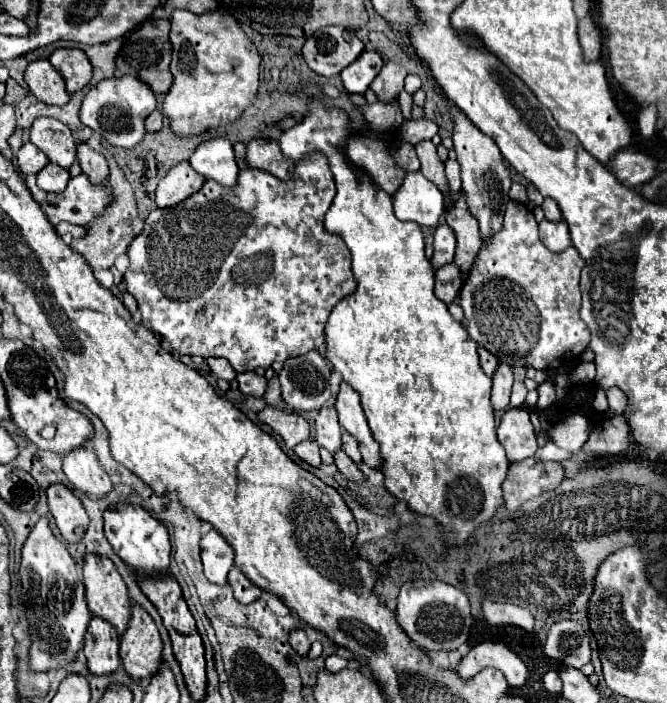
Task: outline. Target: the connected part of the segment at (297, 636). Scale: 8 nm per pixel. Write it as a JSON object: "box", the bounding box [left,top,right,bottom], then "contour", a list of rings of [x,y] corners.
{"box":[290,628,310,656],"contour":[[[302,628],[290,632],[290,646],[292,646],[300,656],[306,656],[306,654],[308,654],[310,642],[308,642],[308,638],[306,638],[306,634],[304,634]]]}

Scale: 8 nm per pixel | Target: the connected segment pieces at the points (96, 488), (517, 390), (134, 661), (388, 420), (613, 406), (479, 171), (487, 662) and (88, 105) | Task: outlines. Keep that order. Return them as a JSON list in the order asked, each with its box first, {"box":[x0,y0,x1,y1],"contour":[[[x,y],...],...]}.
[{"box":[64,444,112,500],"contour":[[[90,444],[64,456],[64,474],[76,490],[92,500],[102,500],[112,492],[112,482],[104,468],[98,464]]]},{"box":[510,382,526,406],"contour":[[[514,382],[514,388],[512,388],[512,402],[510,406],[524,406],[524,398],[526,398],[526,386],[522,382]]]},{"box":[120,606,162,682],"contour":[[[134,606],[128,630],[120,638],[120,658],[124,670],[136,682],[148,680],[160,670],[162,640],[154,620],[140,606]]]},{"box":[278,96,510,544],"contour":[[[312,96],[308,98],[306,118],[284,130],[278,140],[282,154],[292,162],[300,162],[310,152],[322,152],[328,158],[338,192],[326,212],[324,228],[342,238],[352,254],[356,290],[334,306],[326,322],[326,360],[360,396],[370,430],[380,442],[386,488],[398,500],[408,502],[408,508],[416,514],[436,518],[450,534],[450,544],[464,544],[482,522],[496,514],[496,508],[502,504],[502,482],[510,468],[506,452],[496,440],[490,406],[492,380],[480,368],[476,342],[450,316],[448,306],[434,296],[434,270],[424,256],[420,226],[416,222],[400,222],[394,216],[392,196],[366,170],[346,158],[344,152],[350,136],[350,116],[340,108],[326,108],[318,96]]]},{"box":[605,387,627,415],"contour":[[[617,387],[609,388],[605,391],[610,409],[616,415],[623,415],[627,406],[625,394]]]},{"box":[444,98,512,240],"contour":[[[444,98],[444,100],[446,100],[446,106],[448,106],[452,122],[454,122],[452,140],[454,140],[454,150],[458,154],[458,164],[462,168],[462,188],[466,190],[466,196],[468,196],[468,208],[478,218],[480,234],[486,240],[492,232],[500,230],[500,226],[502,226],[506,202],[510,200],[508,198],[510,184],[512,184],[510,170],[504,162],[504,156],[500,154],[496,142],[492,142],[486,134],[476,130],[476,126],[472,126],[468,116],[458,106],[448,102],[448,98]]]},{"box":[456,642,528,686],"contour":[[[482,642],[474,646],[458,664],[456,674],[462,680],[474,678],[484,668],[496,668],[506,676],[510,686],[524,686],[528,680],[528,668],[524,662],[502,642]]]},{"box":[80,76,156,148],"contour":[[[136,76],[104,78],[98,84],[94,84],[84,96],[84,102],[80,108],[80,120],[88,128],[98,132],[102,138],[106,138],[110,144],[132,148],[146,134],[144,120],[154,108],[156,108],[156,98],[152,90],[144,82],[140,82]]]}]

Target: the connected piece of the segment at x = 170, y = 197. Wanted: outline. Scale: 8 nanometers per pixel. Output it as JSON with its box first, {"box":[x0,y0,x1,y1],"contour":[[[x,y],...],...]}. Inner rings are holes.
{"box":[156,162,204,208],"contour":[[[180,162],[160,180],[156,188],[156,204],[158,208],[176,206],[184,202],[184,198],[196,194],[200,186],[204,186],[204,178],[196,174],[188,162]]]}

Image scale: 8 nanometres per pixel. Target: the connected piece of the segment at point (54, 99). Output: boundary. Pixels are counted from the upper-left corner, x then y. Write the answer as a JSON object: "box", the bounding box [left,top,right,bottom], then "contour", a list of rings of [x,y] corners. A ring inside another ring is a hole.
{"box":[24,60,70,106],"contour":[[[48,60],[30,62],[24,72],[24,80],[28,84],[28,90],[48,106],[64,106],[70,100],[64,78],[54,70]]]}

